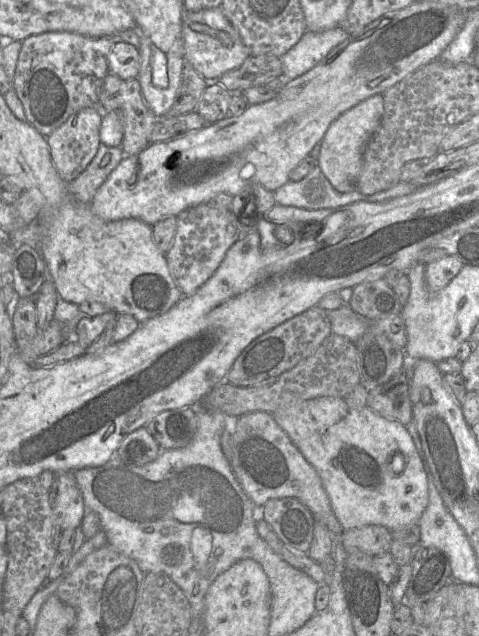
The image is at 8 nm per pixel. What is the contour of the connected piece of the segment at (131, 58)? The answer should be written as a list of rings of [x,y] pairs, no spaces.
[[[115,41],[108,56],[108,66],[110,73],[121,79],[136,79],[141,66],[138,48],[127,42]]]

